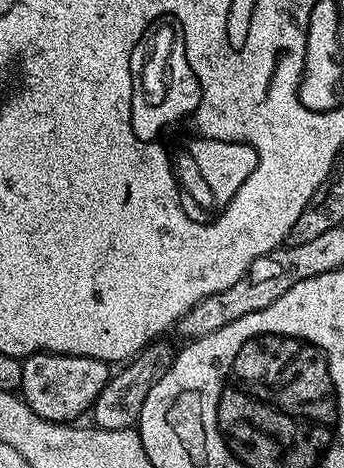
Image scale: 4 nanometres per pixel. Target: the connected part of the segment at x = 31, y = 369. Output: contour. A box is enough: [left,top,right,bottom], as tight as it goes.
[20,351,112,424]

